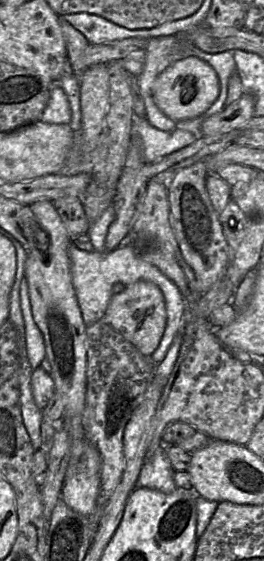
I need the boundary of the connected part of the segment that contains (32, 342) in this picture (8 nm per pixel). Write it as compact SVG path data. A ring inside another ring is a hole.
M26 279L19 285L20 308L24 321L27 358L32 370L41 366L46 357L44 337L36 325L31 311L30 297Z

